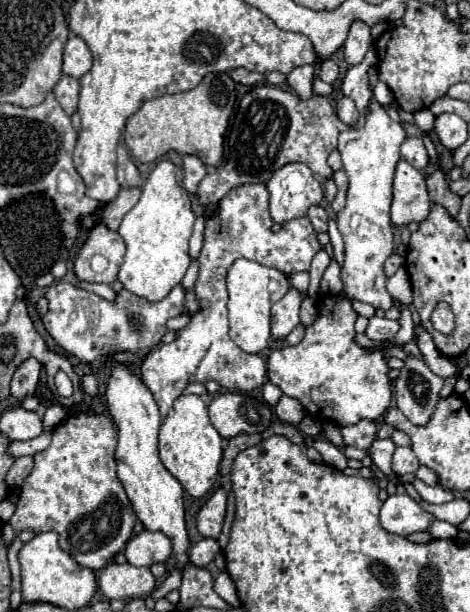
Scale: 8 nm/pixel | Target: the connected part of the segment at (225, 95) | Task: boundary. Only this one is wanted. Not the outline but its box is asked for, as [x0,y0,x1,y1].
[124,74,236,168]

